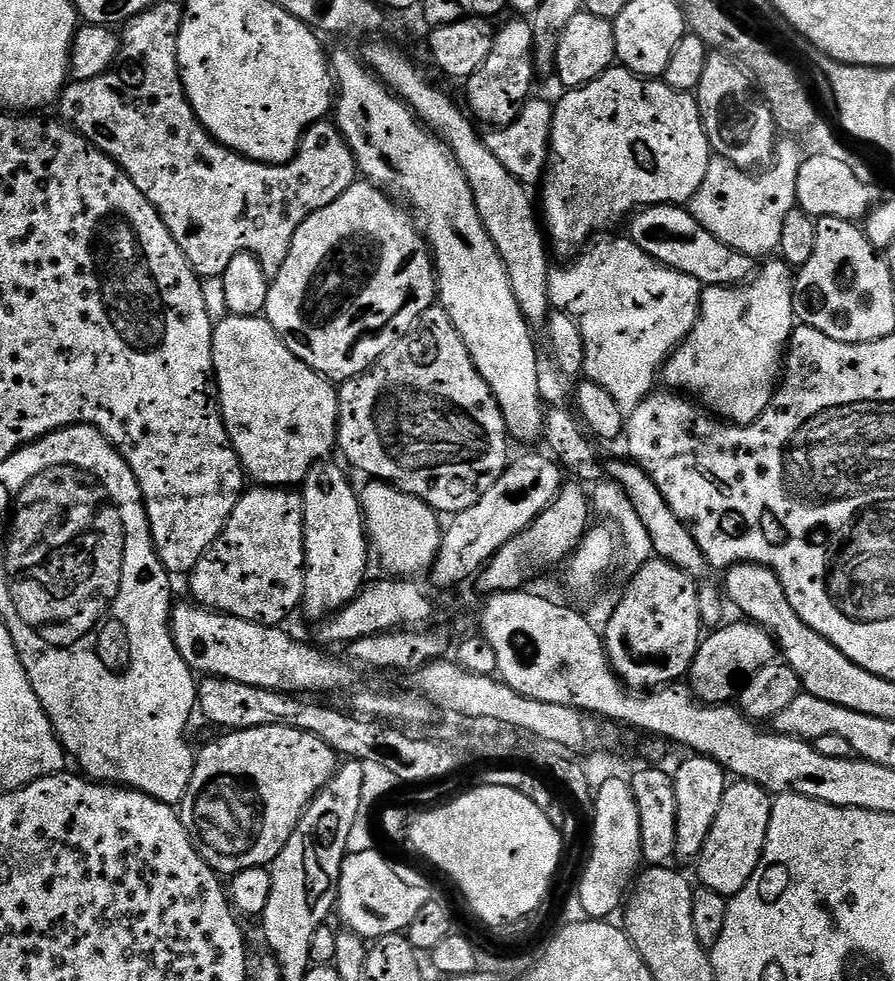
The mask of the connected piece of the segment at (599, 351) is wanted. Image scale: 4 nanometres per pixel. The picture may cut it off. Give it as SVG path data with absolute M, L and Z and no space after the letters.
M631 238L623 239L593 243L592 252L581 251L569 268L553 267L550 274L550 298L553 309L573 316L582 330L582 342L586 346L583 375L602 386L602 390L614 394L614 402L618 402L618 406L627 414L653 395L657 387L656 380L658 384L658 377L668 357L695 326L700 316L702 285L693 276L652 260Z

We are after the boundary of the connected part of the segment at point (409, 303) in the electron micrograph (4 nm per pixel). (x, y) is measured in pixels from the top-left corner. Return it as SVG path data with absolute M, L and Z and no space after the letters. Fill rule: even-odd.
M352 184L342 198L334 198L330 206L322 206L322 210L310 214L298 226L282 270L271 277L263 315L298 359L333 382L354 380L367 372L372 363L417 324L427 308L437 303L436 266L431 247L417 221L399 206L375 184Z

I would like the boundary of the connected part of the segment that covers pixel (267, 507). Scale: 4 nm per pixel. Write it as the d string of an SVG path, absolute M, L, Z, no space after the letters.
M252 486L245 491L239 502L234 506L222 534L208 547L206 554L202 554L202 558L192 568L187 580L189 579L188 584L192 587L191 599L203 607L212 609L213 612L222 612L226 616L242 618L259 624L280 626L285 623L283 620L292 611L297 611L301 607L301 601L304 598L304 569L304 514L301 493L296 490L289 490L284 486Z

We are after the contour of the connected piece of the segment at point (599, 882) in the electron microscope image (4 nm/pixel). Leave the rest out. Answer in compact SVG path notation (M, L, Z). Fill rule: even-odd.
M620 779L609 780L594 796L592 850L577 885L587 919L609 919L621 909L627 892L643 863L641 854L641 819L631 784Z

